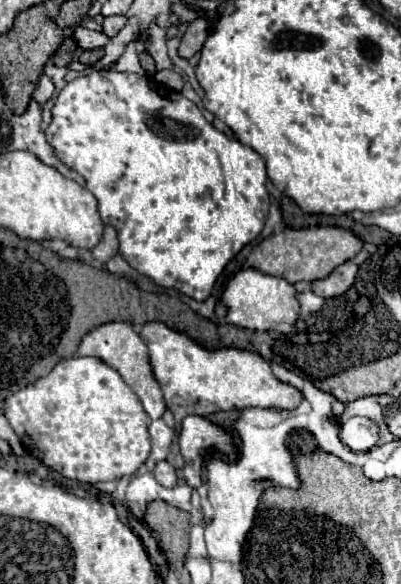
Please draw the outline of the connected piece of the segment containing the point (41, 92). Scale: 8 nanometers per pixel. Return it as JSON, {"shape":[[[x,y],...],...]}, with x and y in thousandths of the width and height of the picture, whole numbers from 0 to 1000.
{"shape":[[[105,127],[105,130],[100,130],[100,140],[95,140],[95,147],[90,147],[90,161],[80,164],[80,171],[90,171],[95,178],[110,178],[130,161],[135,161],[135,144]]]}

